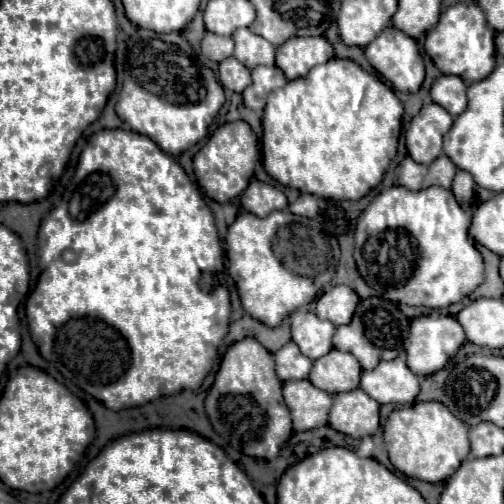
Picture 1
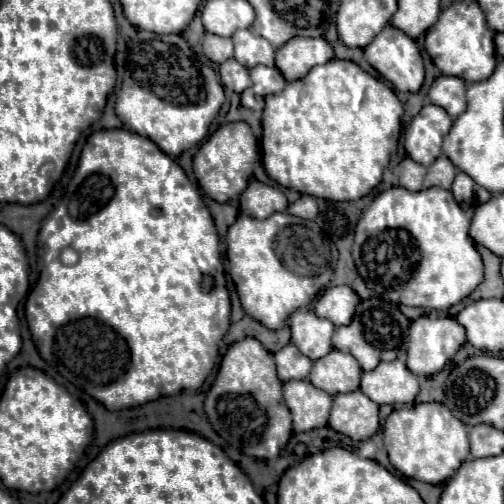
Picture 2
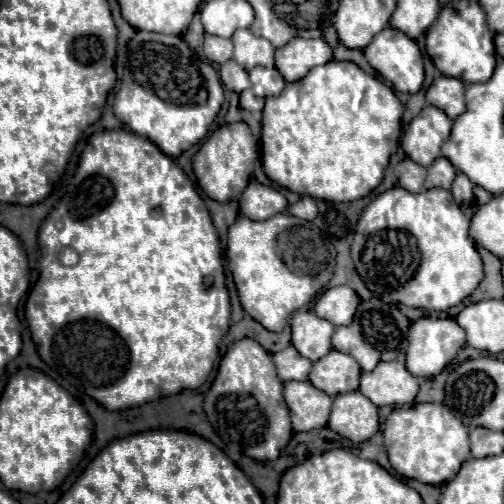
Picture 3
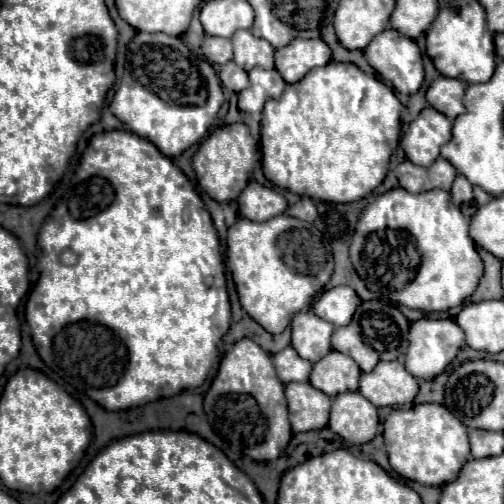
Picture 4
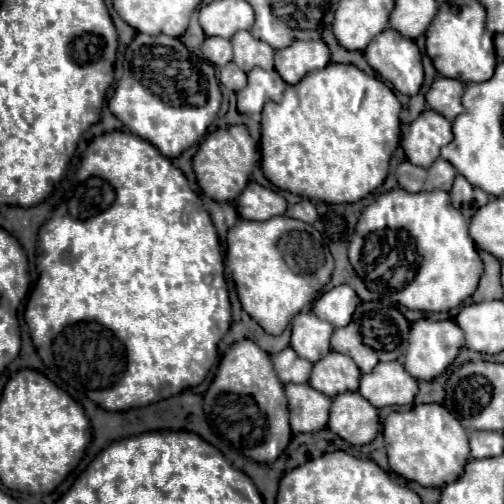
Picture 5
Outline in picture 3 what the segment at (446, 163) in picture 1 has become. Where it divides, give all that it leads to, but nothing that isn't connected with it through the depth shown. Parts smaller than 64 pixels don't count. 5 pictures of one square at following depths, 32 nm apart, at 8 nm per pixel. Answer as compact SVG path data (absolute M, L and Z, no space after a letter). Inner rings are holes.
M440 156L432 162L432 166L428 166L428 176L426 176L424 188L436 188L438 186L438 188L450 190L454 178L456 178L456 168L452 166L452 162L448 158Z

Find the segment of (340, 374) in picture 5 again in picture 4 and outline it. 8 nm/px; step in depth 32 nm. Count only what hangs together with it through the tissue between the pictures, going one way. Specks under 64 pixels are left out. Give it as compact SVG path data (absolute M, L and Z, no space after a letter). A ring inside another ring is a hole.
M332 350L328 352L328 356L314 362L310 372L310 384L334 398L340 392L358 390L360 374L362 372L358 364L348 354Z

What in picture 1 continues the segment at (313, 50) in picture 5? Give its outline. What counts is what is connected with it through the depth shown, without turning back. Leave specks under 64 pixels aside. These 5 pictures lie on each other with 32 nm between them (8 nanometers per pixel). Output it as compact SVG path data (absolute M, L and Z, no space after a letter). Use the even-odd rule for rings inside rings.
M324 36L292 38L276 48L276 66L288 76L288 80L302 78L316 64L324 64L334 58L334 48Z

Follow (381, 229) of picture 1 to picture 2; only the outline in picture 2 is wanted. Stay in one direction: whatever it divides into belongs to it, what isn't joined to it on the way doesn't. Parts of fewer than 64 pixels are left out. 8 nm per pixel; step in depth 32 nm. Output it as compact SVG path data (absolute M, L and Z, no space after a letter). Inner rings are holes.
M402 186L388 188L380 192L372 200L372 204L362 212L356 226L352 258L366 286L378 296L396 304L446 310L452 304L458 304L462 298L466 298L484 280L482 258L474 246L474 240L468 234L468 228L470 220L456 204L450 190L436 186L420 192L410 192Z

